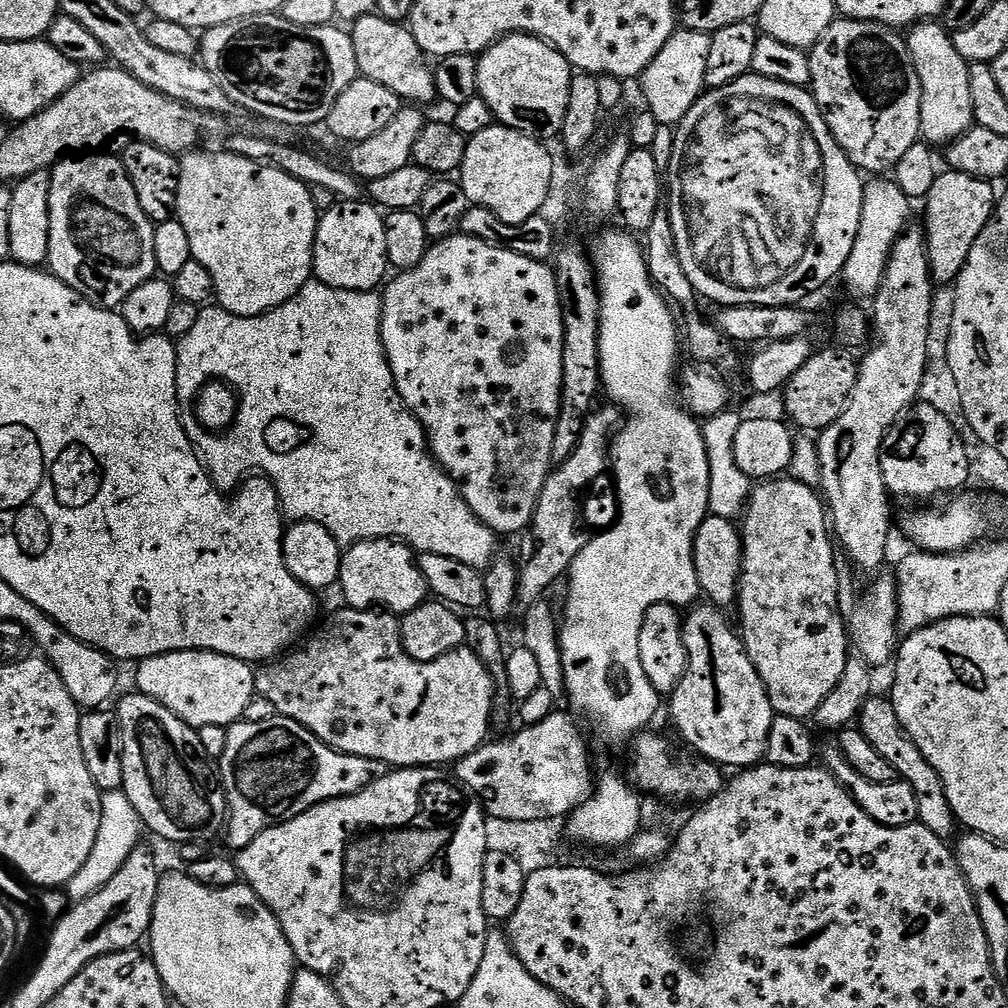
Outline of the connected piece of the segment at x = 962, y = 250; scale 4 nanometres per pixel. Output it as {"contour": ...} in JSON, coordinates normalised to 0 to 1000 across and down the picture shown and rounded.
{"contour":[[[937,169],[932,172],[927,185],[921,189],[919,201],[921,211],[917,214],[916,227],[921,239],[921,259],[925,269],[925,277],[930,283],[943,283],[952,275],[954,264],[958,264],[958,256],[962,256],[962,248],[966,240],[984,221],[990,190],[979,179],[972,179],[962,173]]]}

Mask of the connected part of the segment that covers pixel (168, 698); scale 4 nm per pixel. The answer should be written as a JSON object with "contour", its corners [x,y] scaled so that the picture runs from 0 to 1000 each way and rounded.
{"contour":[[[167,647],[163,651],[150,651],[134,660],[135,679],[142,689],[148,690],[159,698],[164,698],[173,709],[181,712],[192,723],[200,720],[229,720],[241,711],[244,700],[254,686],[254,667],[244,655],[228,653],[215,647]]]}

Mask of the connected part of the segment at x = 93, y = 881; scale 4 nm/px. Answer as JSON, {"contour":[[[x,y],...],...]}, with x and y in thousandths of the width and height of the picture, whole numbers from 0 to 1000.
{"contour":[[[122,785],[105,786],[100,789],[99,795],[101,819],[97,819],[97,831],[93,833],[93,843],[89,843],[89,851],[85,851],[85,859],[81,859],[81,863],[77,863],[77,867],[73,867],[73,871],[69,871],[69,875],[65,878],[68,894],[71,895],[89,891],[94,885],[105,880],[109,871],[113,871],[113,867],[121,863],[131,844],[141,837],[139,809],[133,804],[129,792],[125,792]]]}

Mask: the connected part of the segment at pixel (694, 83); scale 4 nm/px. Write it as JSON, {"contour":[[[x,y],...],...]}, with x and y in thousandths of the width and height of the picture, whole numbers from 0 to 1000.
{"contour":[[[673,30],[653,50],[653,58],[645,62],[640,69],[637,82],[639,82],[639,99],[642,110],[649,113],[649,117],[657,125],[670,125],[681,117],[685,105],[699,90],[700,58],[704,58],[705,35],[701,32],[684,32]]]}

